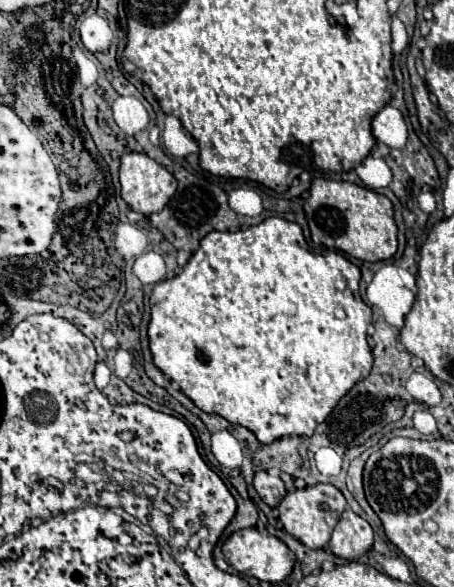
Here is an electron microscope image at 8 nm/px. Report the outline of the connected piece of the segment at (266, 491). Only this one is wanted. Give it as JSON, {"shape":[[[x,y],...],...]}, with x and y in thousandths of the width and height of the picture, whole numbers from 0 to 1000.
{"shape":[[[566,804],[562,818],[557,818],[557,828],[562,828],[566,842],[575,845],[575,852],[597,865],[606,865],[623,852],[623,845],[632,842],[619,814],[597,811],[593,804]]]}

